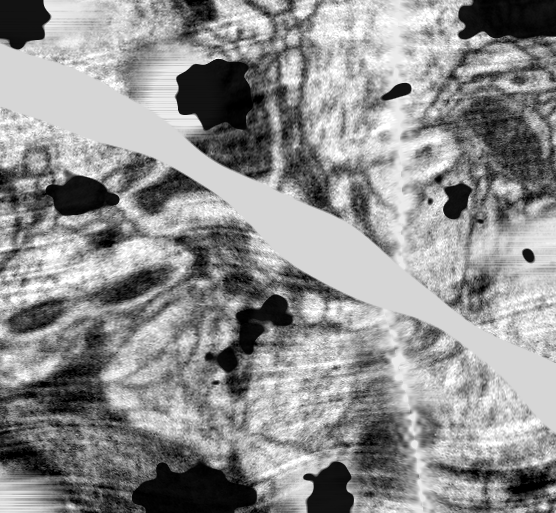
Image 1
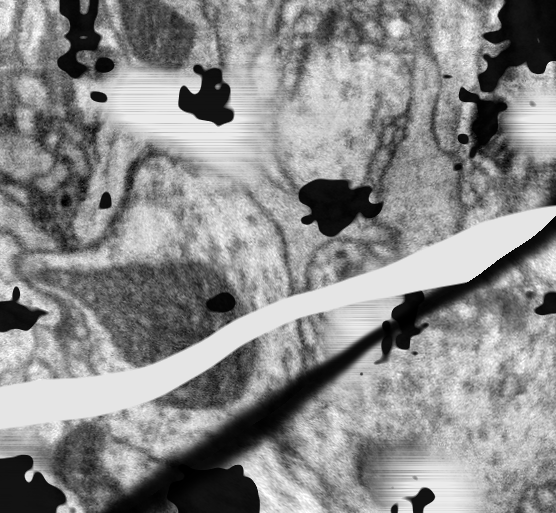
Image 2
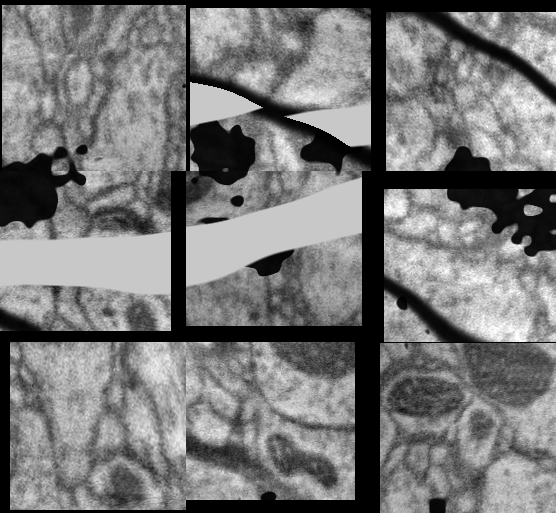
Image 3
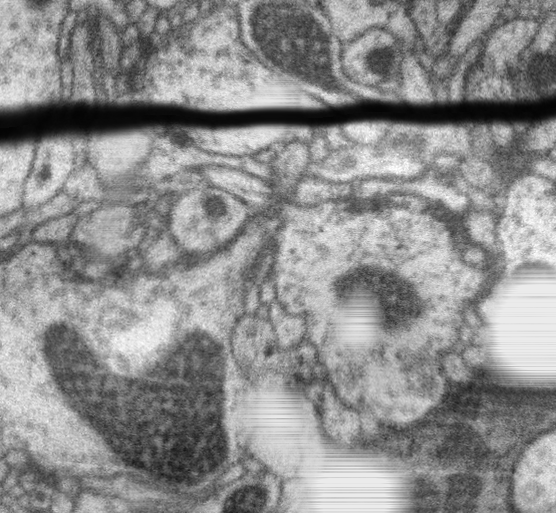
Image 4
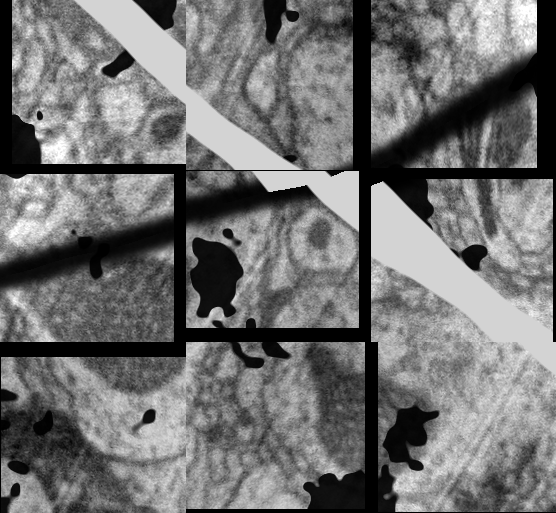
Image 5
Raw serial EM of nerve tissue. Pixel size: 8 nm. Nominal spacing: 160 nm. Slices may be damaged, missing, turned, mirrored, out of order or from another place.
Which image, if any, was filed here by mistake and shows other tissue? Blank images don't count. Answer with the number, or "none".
none

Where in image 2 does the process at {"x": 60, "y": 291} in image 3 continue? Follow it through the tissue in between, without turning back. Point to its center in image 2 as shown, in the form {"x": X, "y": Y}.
{"x": 301, "y": 232}

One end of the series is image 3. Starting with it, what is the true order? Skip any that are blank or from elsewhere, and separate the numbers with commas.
3, 2, 5, 4, 1

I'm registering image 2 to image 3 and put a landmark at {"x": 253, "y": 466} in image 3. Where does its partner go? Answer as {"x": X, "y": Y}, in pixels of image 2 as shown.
{"x": 80, "y": 489}

